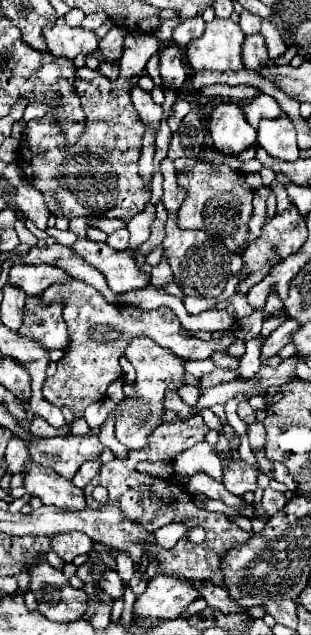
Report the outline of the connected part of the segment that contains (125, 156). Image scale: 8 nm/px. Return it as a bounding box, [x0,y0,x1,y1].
[19,34,160,222]

